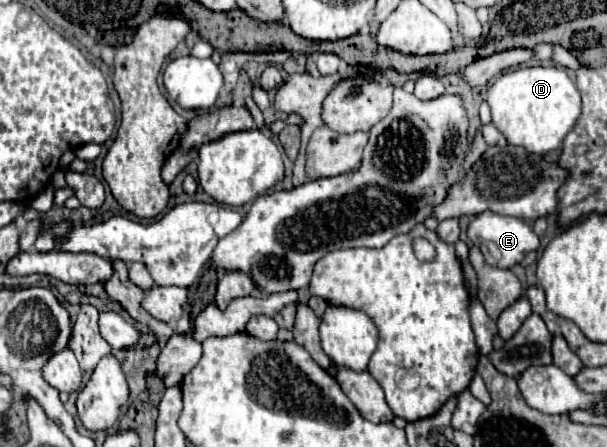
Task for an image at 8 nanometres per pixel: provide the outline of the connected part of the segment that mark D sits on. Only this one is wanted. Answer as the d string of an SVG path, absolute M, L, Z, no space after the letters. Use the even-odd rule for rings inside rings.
M521 67L507 71L487 89L487 103L491 107L493 125L507 141L537 155L559 149L581 111L581 95L561 67Z

